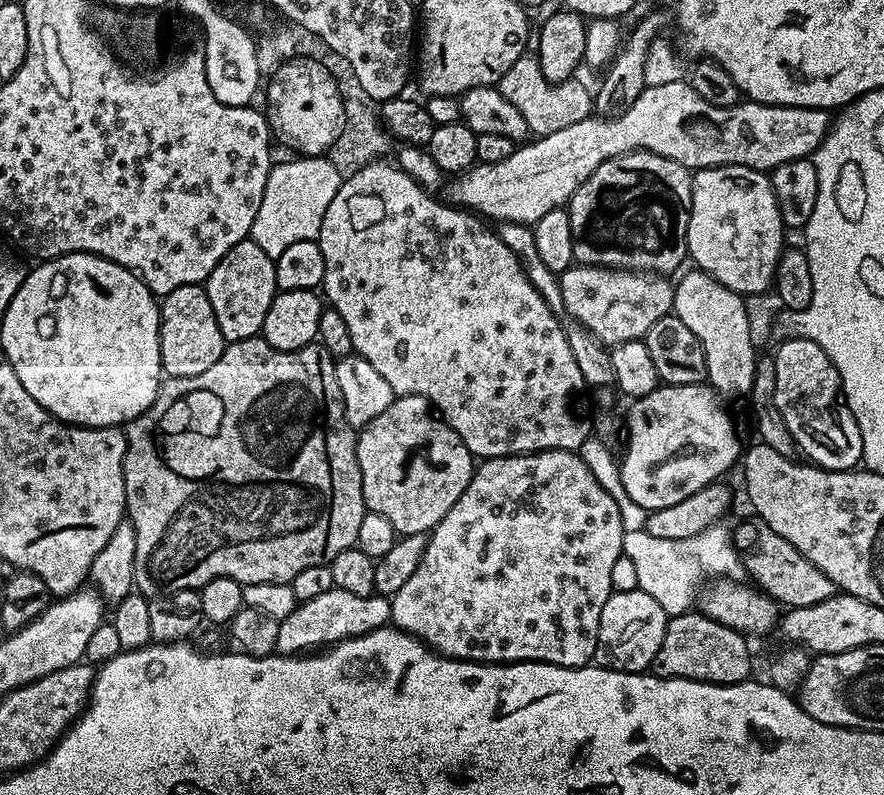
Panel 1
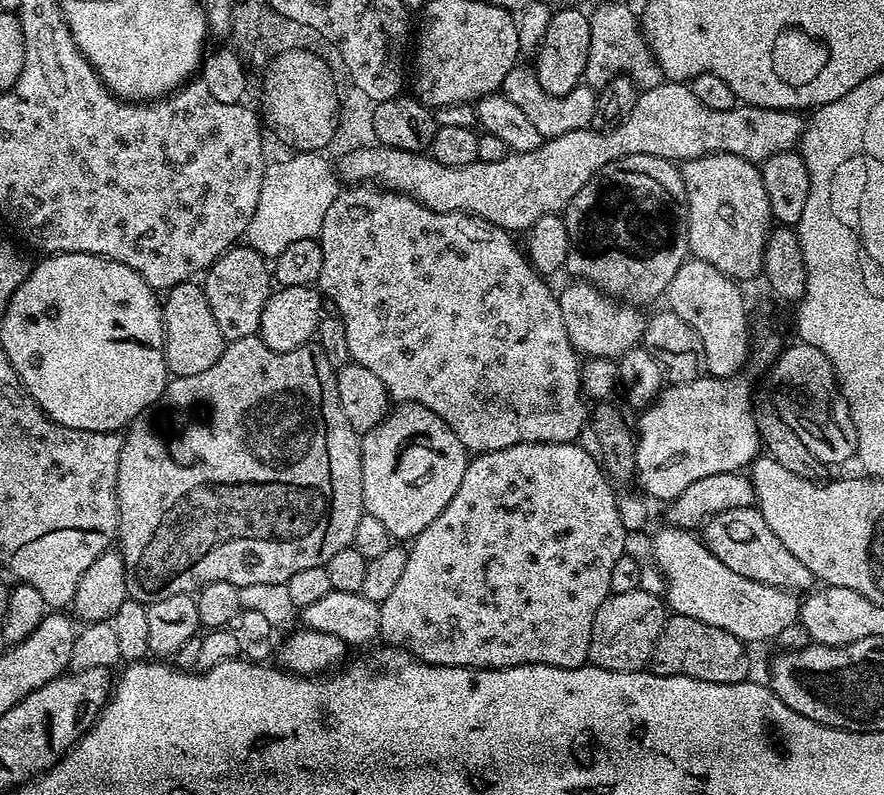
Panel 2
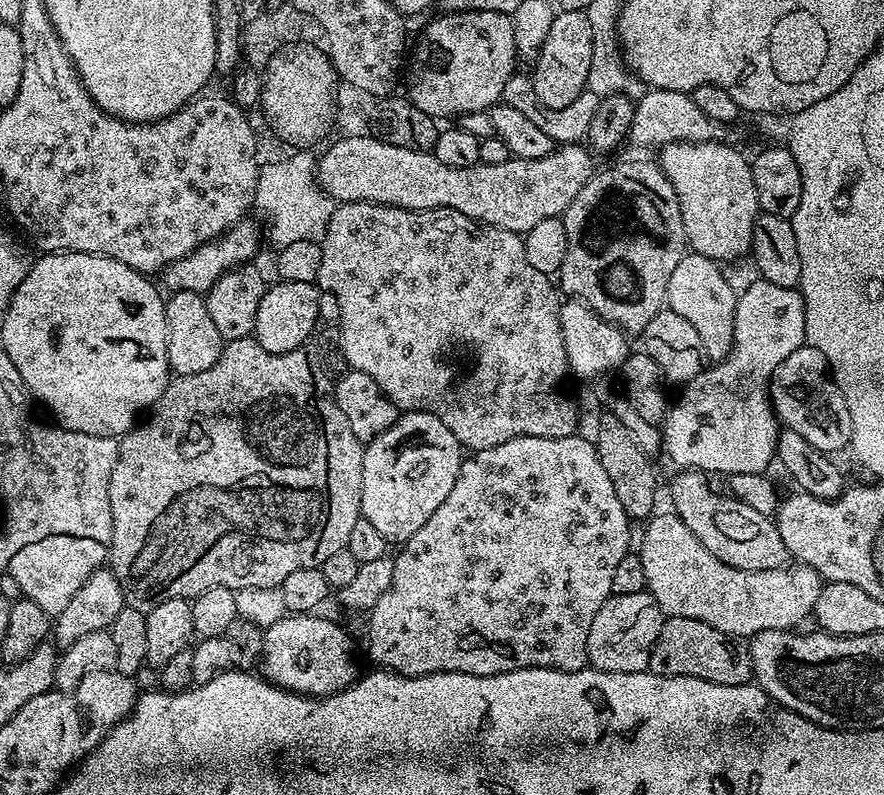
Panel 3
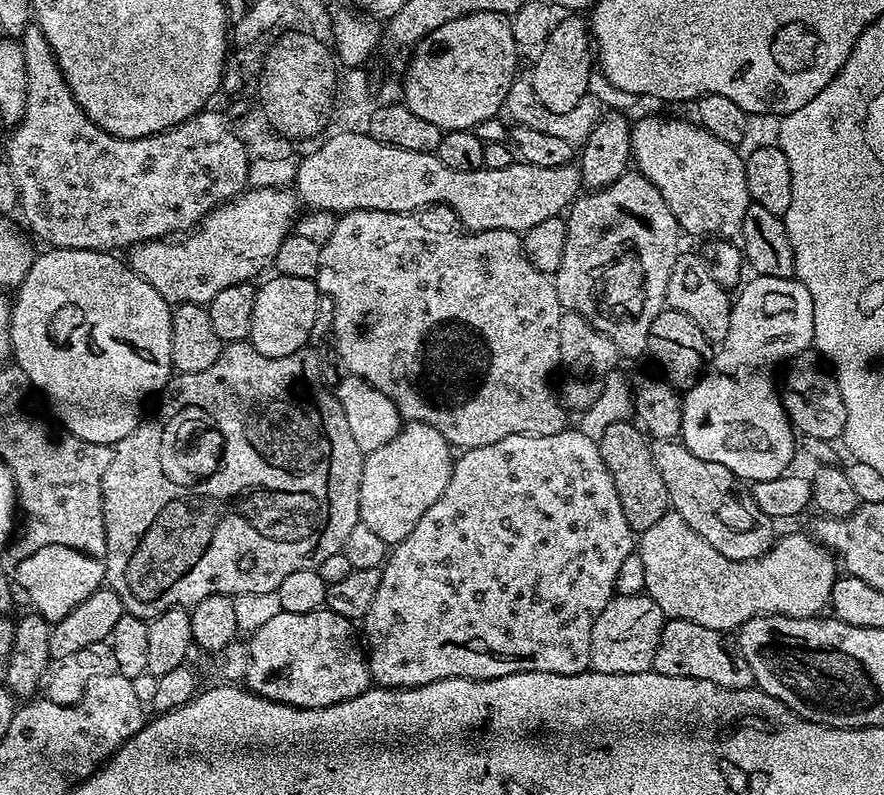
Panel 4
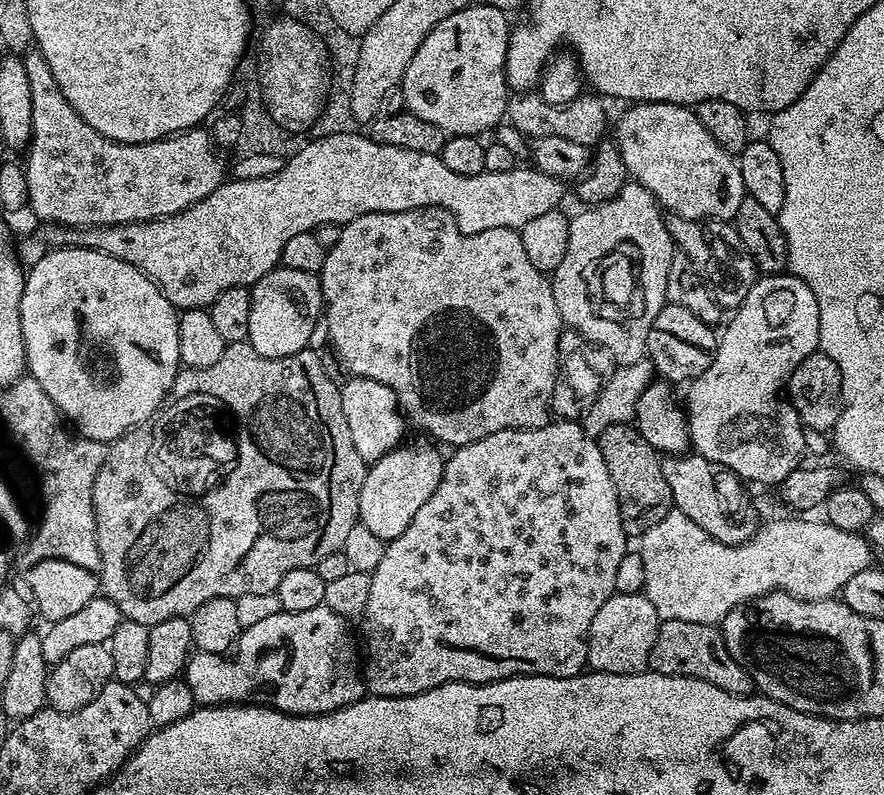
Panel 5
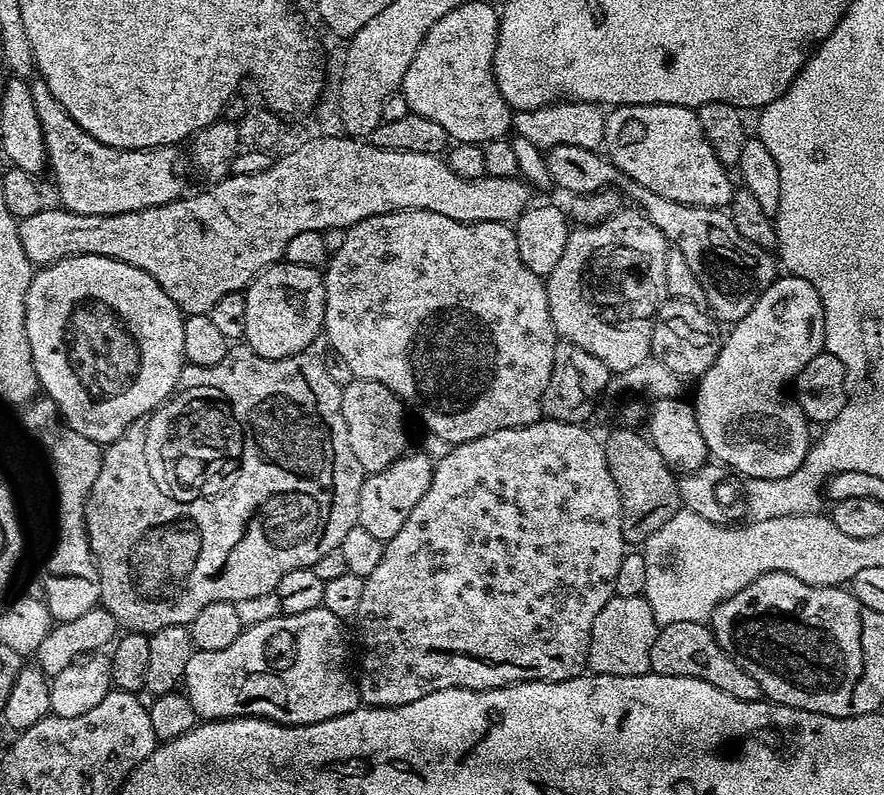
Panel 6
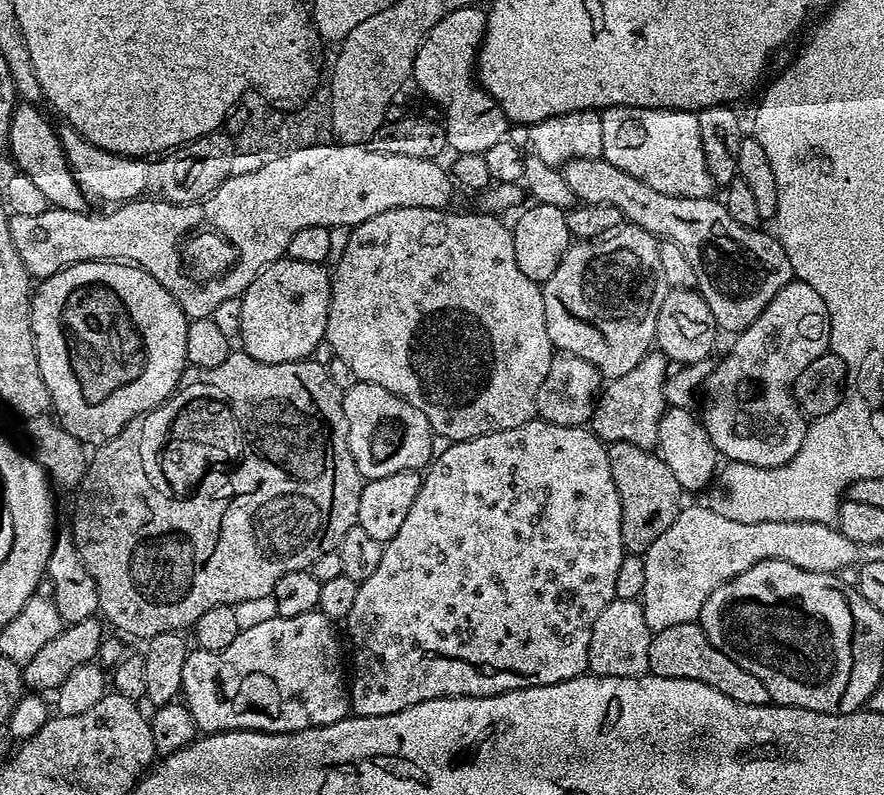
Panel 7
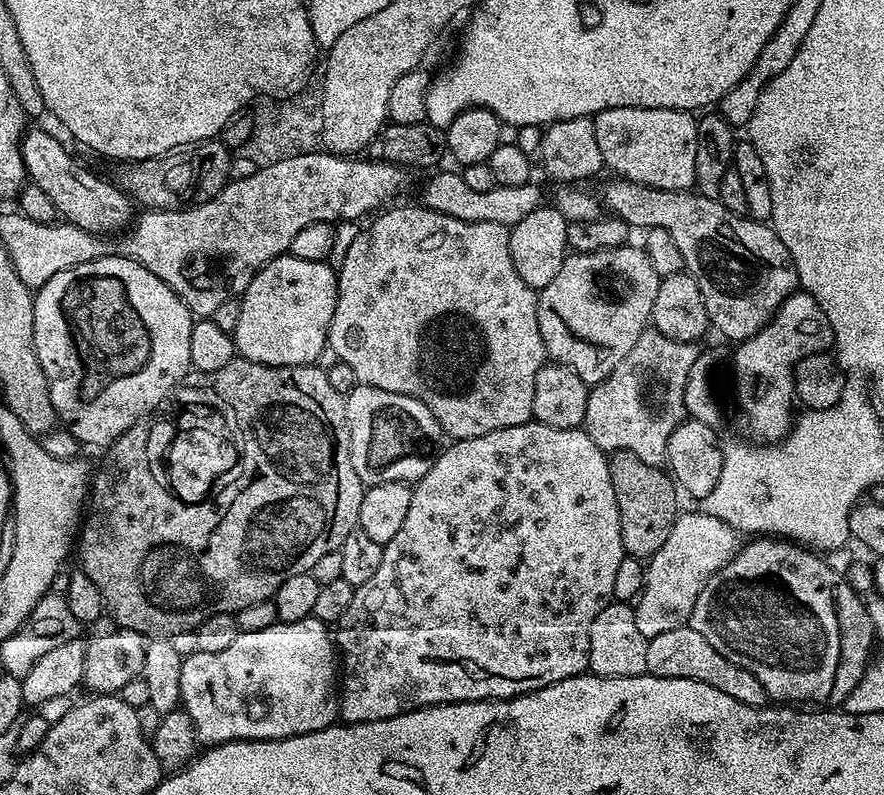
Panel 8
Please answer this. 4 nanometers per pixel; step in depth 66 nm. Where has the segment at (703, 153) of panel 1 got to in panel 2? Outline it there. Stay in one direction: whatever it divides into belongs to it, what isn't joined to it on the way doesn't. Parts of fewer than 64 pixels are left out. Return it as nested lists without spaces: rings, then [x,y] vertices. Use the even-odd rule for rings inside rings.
[[[665,82],[657,88],[643,89],[634,102],[634,110],[630,110],[628,119],[623,120],[617,128],[593,130],[591,127],[570,130],[570,134],[553,136],[545,139],[542,146],[533,152],[513,152],[502,162],[482,162],[477,160],[470,166],[442,166],[431,155],[419,152],[403,152],[383,146],[359,146],[343,153],[338,172],[345,181],[360,186],[371,182],[381,189],[400,192],[404,196],[425,204],[435,212],[466,212],[469,216],[477,216],[506,231],[519,234],[531,228],[538,218],[563,213],[568,203],[594,178],[600,169],[610,166],[610,162],[618,162],[634,154],[650,154],[658,158],[666,158],[673,162],[683,162],[713,156],[714,154],[732,154],[743,160],[763,162],[776,154],[793,151],[804,135],[806,120],[799,111],[783,108],[753,108],[737,106],[730,110],[710,110],[710,106],[702,106],[698,98],[694,98],[691,87],[684,82]]]

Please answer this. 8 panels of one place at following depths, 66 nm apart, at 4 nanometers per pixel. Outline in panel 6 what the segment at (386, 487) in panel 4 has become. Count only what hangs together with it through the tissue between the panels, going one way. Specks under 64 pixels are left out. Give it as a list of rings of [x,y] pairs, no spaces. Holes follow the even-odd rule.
[[[409,451],[394,461],[386,470],[365,475],[362,490],[358,494],[358,522],[374,538],[388,541],[402,530],[402,522],[410,518],[410,510],[418,506],[422,494],[430,487],[434,467],[433,457],[424,452]]]

